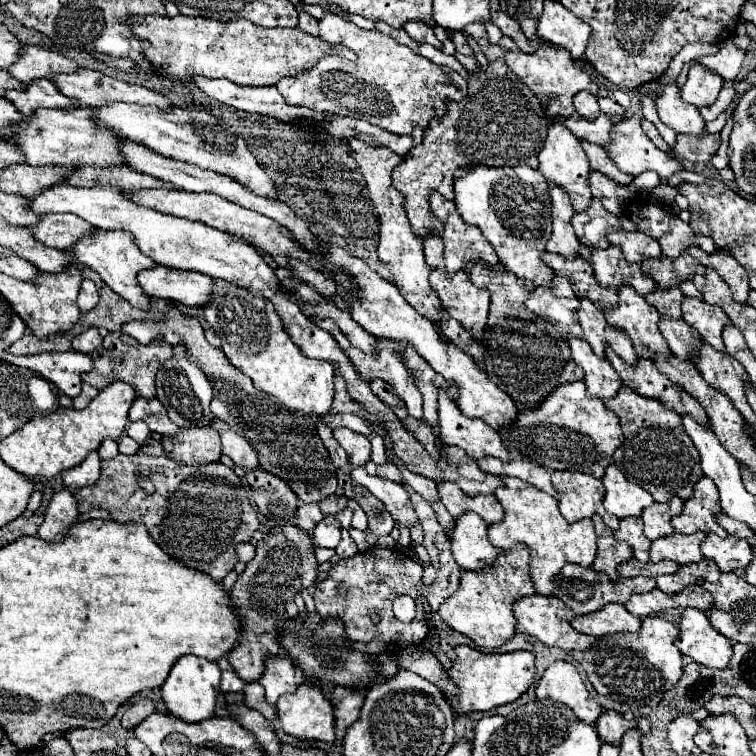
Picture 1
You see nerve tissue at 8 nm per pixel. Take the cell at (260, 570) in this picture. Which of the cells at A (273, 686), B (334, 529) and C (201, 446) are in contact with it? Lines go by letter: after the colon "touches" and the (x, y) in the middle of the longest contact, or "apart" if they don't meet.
A: touches (265, 663)
B: touches (311, 540)
C: apart

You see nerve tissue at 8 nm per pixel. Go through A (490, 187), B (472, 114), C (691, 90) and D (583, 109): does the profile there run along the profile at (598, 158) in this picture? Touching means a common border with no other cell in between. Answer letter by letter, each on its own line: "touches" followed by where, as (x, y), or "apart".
A: apart
B: apart
C: apart
D: apart

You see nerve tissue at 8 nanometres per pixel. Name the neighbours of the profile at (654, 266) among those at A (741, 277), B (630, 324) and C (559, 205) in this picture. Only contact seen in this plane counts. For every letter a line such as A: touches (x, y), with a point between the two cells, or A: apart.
A: touches (696, 259)
B: apart
C: apart

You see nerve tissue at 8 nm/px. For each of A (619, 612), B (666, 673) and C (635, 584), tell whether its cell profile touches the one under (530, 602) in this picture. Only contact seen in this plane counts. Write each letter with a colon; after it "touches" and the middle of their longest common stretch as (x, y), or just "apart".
A: touches (580, 631)
B: touches (583, 649)
C: touches (566, 604)

